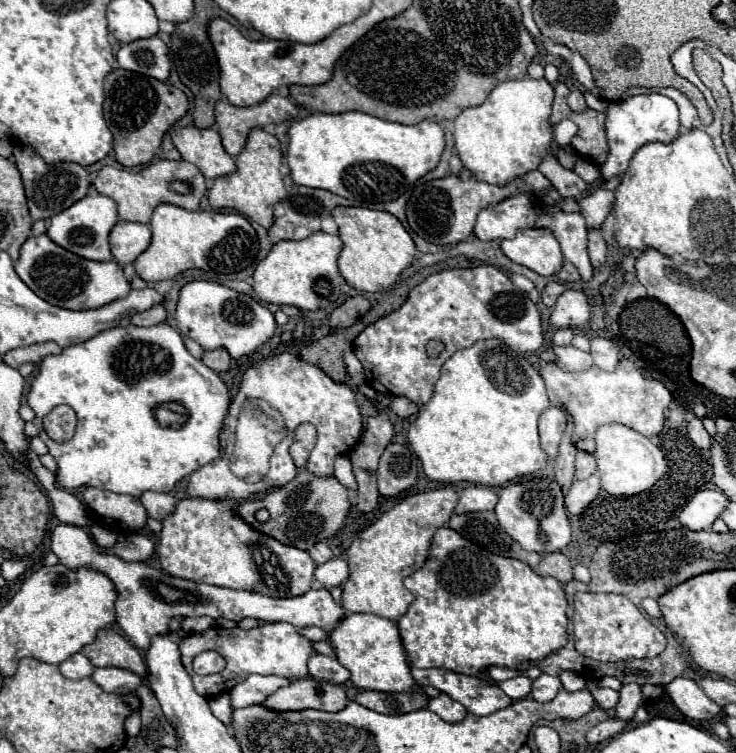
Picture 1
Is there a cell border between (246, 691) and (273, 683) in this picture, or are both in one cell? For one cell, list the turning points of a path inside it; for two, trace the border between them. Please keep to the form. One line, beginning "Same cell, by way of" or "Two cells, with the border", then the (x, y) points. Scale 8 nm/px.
Same cell, by way of (246, 689)

